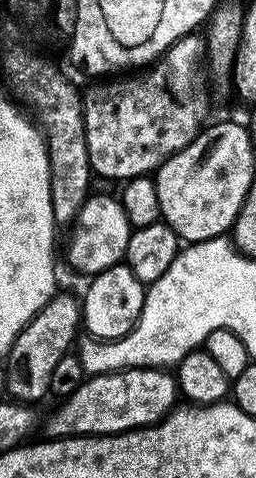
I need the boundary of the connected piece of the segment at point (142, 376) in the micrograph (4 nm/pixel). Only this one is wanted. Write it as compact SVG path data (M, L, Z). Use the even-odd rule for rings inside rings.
M122 369L118 373L95 373L87 376L83 385L50 418L45 418L45 436L104 437L115 433L129 433L131 429L144 429L161 421L179 400L178 383L173 372L166 369Z

